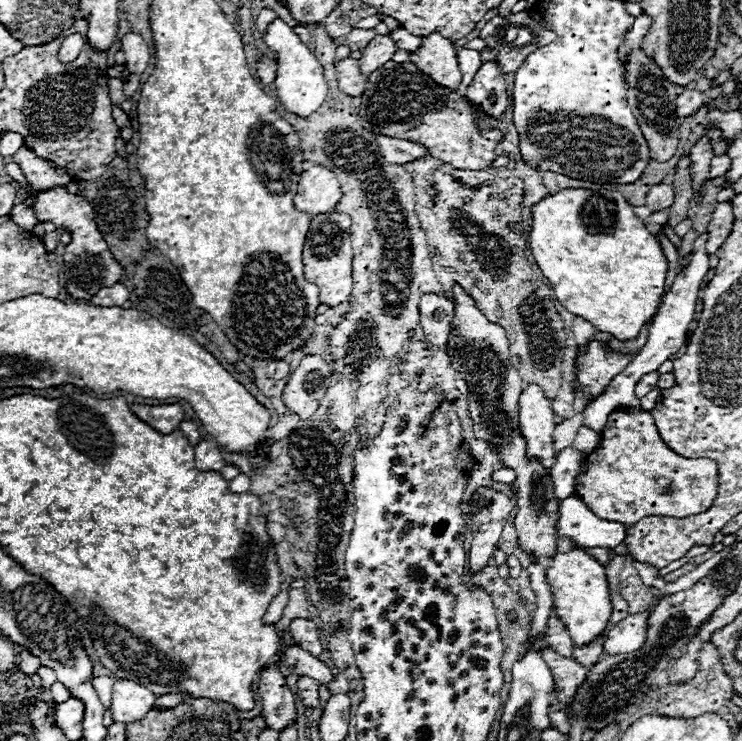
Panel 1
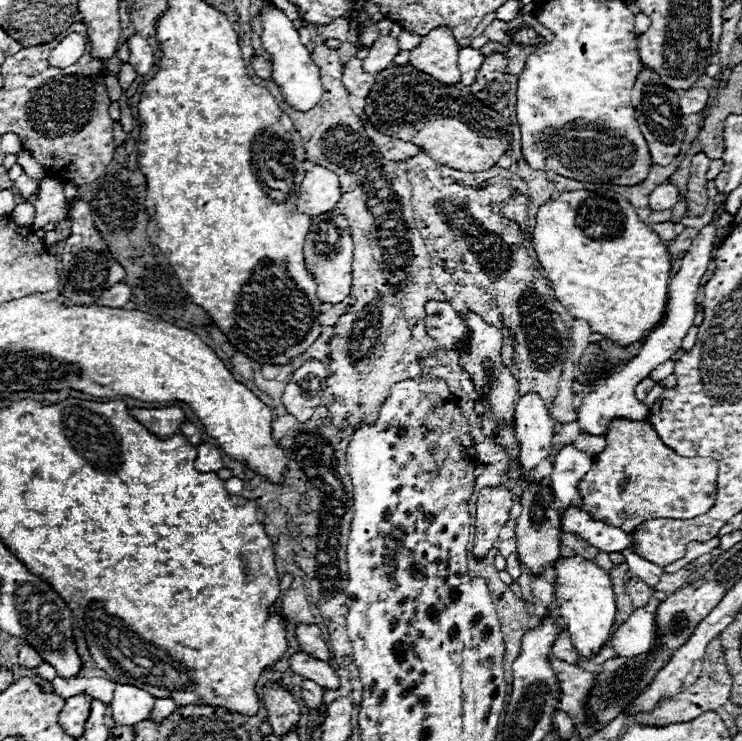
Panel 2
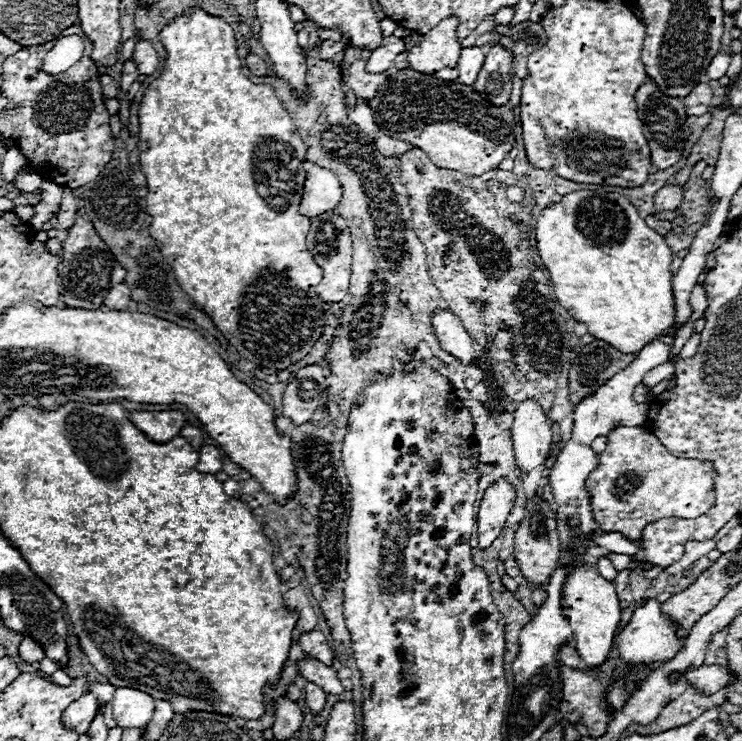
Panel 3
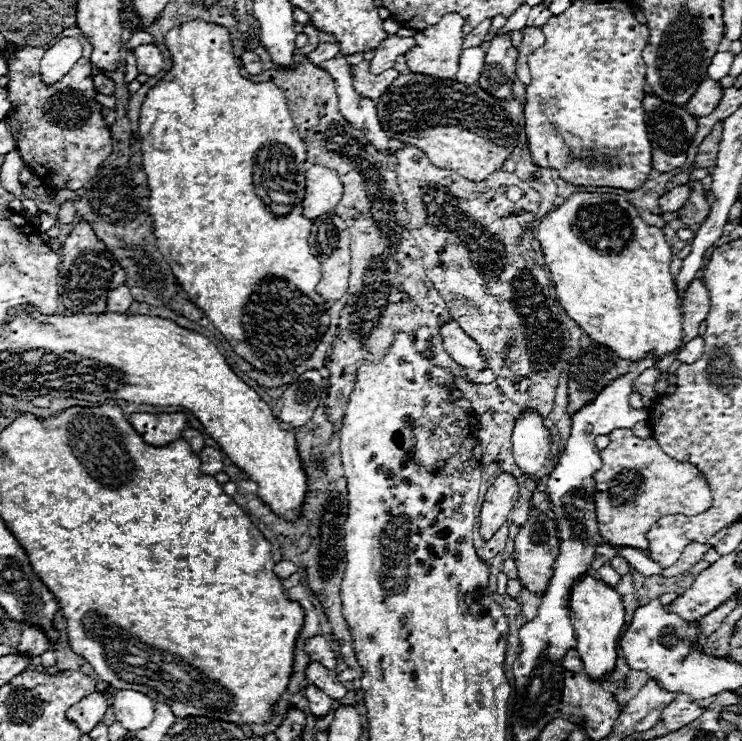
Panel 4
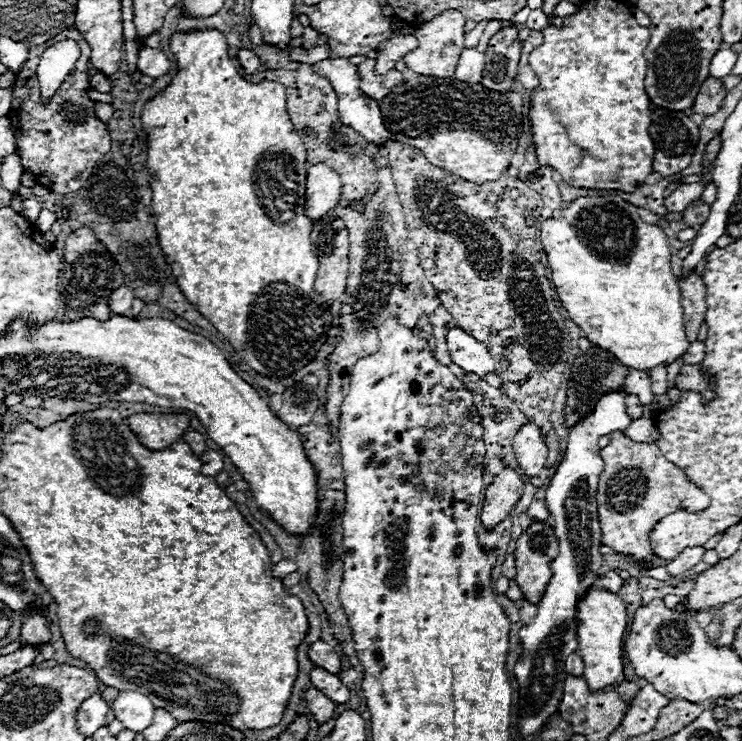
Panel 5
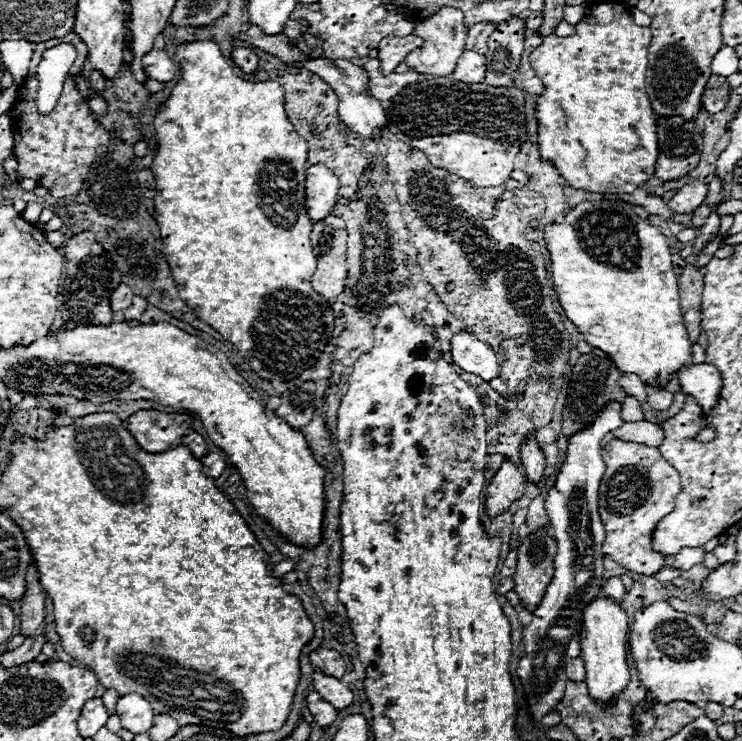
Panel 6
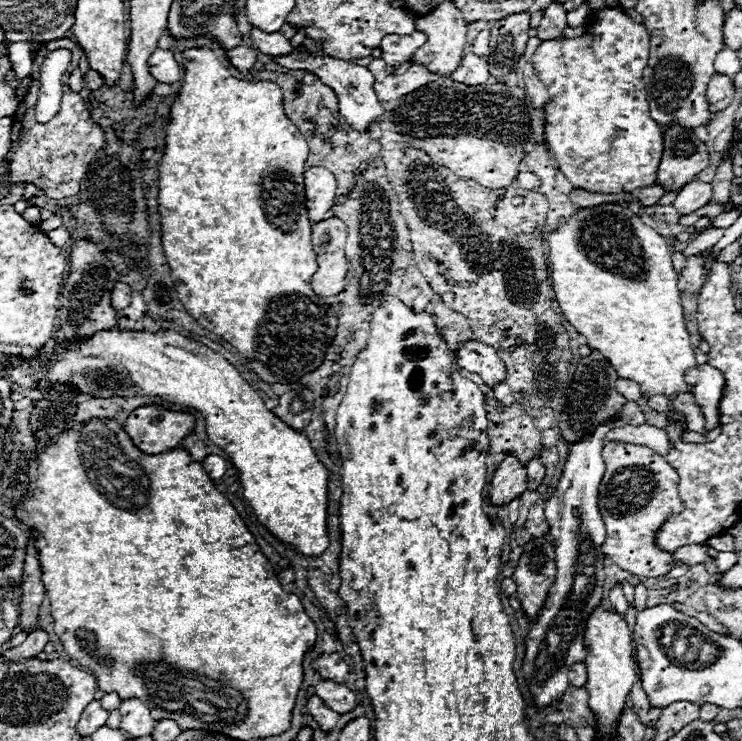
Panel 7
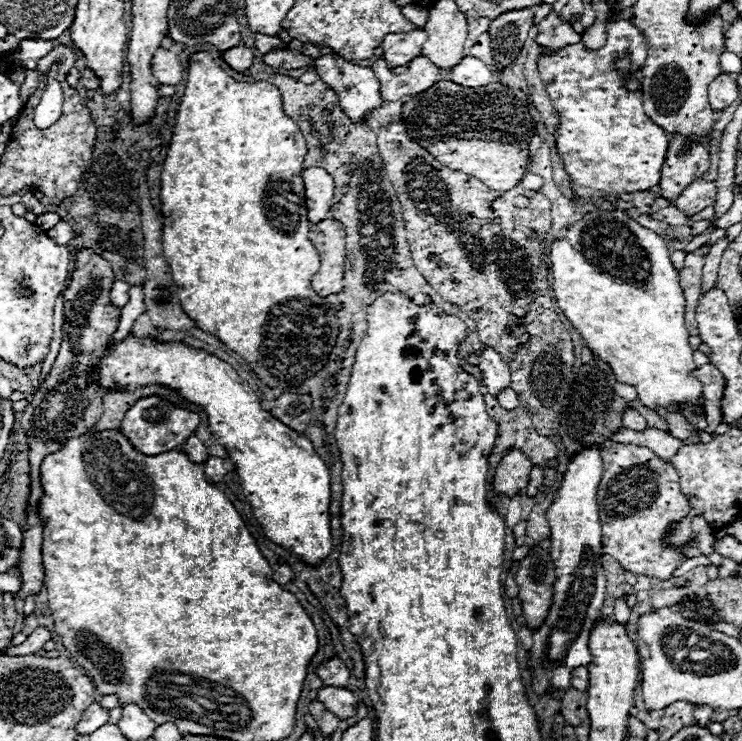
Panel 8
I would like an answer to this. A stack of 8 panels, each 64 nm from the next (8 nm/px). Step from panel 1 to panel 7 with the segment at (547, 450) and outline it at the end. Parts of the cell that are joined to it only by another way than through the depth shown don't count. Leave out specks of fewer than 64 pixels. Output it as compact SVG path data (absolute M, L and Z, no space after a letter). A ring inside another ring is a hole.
M532 458L526 462L526 474L528 474L528 488L530 490L536 490L540 484L542 484L542 478L544 478L544 464L540 462L540 458Z

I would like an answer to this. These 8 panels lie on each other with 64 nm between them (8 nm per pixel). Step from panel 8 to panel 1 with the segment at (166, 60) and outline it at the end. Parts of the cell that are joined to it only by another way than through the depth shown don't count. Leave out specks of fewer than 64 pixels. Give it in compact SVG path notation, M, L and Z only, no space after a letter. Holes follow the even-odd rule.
M124 34L124 38L120 38L120 50L126 54L126 68L132 74L142 74L148 68L150 48L140 34Z

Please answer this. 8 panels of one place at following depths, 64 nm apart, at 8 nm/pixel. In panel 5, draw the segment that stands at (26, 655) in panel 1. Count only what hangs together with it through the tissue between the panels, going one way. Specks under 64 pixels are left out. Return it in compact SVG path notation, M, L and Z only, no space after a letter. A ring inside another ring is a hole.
M28 614L28 618L22 624L20 642L22 642L22 646L32 644L38 650L50 642L50 632L48 632L48 624L46 624L44 614Z

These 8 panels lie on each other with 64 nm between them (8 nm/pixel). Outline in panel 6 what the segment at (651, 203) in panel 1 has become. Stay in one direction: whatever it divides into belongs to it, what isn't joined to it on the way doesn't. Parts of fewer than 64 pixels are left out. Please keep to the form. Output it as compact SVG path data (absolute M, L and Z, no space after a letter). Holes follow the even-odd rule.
M690 182L686 186L682 186L674 196L672 200L668 202L668 206L678 212L678 214L686 214L686 212L692 212L694 208L698 208L704 198L706 198L706 192L708 192L708 186L704 182Z

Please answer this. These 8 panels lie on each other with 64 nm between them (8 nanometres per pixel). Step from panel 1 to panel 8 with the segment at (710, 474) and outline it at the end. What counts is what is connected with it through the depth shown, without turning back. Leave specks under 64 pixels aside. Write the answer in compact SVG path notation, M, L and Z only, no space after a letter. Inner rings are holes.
M610 442L602 448L602 462L604 462L604 474L602 474L602 480L598 486L598 512L600 512L600 522L602 522L602 552L610 554L624 570L628 570L632 574L668 580L670 574L684 562L684 556L680 554L680 548L676 548L676 550L666 548L662 538L668 532L670 524L676 524L690 510L686 496L680 492L676 468L672 468L670 462L658 458L650 448L634 446L634 444L618 444L618 442Z

